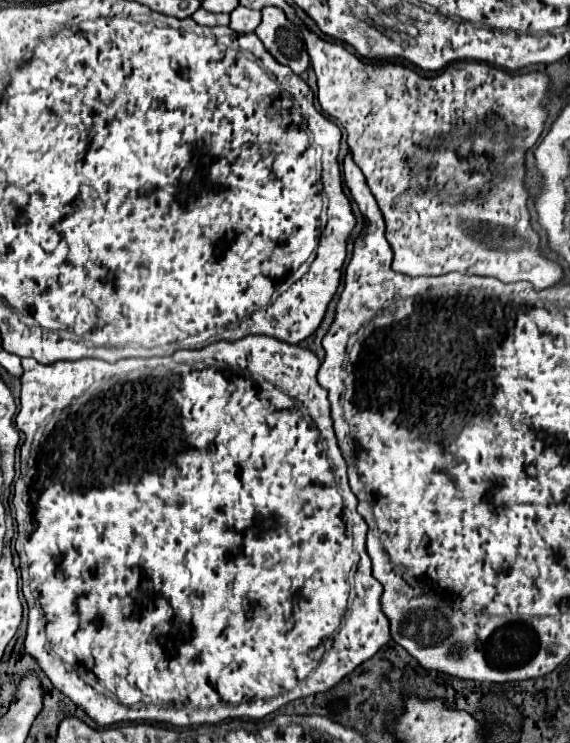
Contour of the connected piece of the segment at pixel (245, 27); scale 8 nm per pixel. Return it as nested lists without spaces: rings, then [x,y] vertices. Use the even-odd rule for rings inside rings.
[[[238,6],[230,14],[230,28],[234,32],[254,32],[254,28],[260,24],[260,12],[248,10],[246,6]]]

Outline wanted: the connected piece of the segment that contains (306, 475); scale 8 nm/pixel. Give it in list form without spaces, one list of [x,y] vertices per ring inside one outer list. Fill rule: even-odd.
[[[248,336],[244,340],[228,342],[228,340],[218,340],[214,344],[208,344],[200,350],[172,350],[166,346],[166,350],[154,348],[146,350],[136,344],[128,344],[122,348],[130,348],[132,356],[124,356],[118,362],[106,362],[100,359],[83,358],[74,362],[56,362],[56,364],[40,364],[34,358],[22,358],[22,394],[20,394],[20,412],[16,416],[16,426],[24,432],[25,442],[20,447],[21,470],[20,478],[16,480],[16,494],[14,494],[14,508],[16,508],[16,520],[20,526],[22,534],[22,544],[16,546],[22,558],[22,592],[28,604],[28,634],[26,634],[26,652],[36,658],[44,674],[50,678],[50,682],[62,690],[74,704],[82,706],[90,718],[94,718],[100,726],[110,726],[118,722],[160,722],[160,724],[172,724],[172,726],[196,726],[196,724],[218,724],[228,718],[264,718],[278,710],[280,706],[304,698],[310,694],[324,692],[332,686],[336,686],[346,674],[350,674],[360,662],[372,658],[388,640],[390,640],[390,626],[386,614],[380,610],[380,584],[374,580],[370,572],[370,558],[360,560],[360,548],[354,546],[354,542],[360,542],[366,550],[366,522],[357,512],[357,499],[350,486],[348,486],[348,476],[346,476],[346,460],[342,458],[341,450],[338,446],[334,426],[332,426],[332,416],[330,416],[330,402],[328,394],[324,388],[318,386],[316,382],[316,372],[320,368],[320,360],[316,354],[302,346],[292,346],[284,344],[276,338],[270,336]],[[238,350],[264,350],[264,370],[256,370],[256,366],[248,366]],[[360,562],[360,570],[354,570],[354,588],[356,588],[356,598],[350,608],[350,622],[342,622],[346,614],[346,600],[350,594],[350,572],[352,566]],[[340,628],[340,634],[334,636],[334,632]]]

